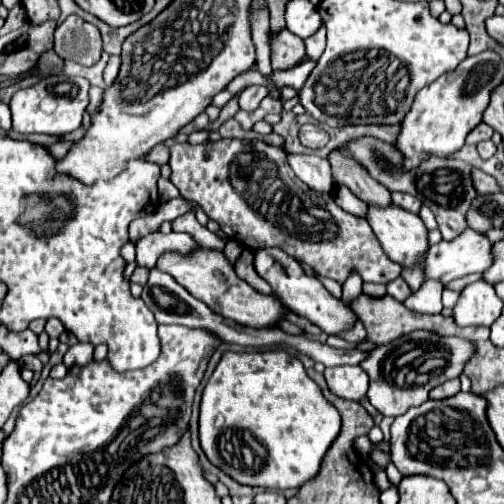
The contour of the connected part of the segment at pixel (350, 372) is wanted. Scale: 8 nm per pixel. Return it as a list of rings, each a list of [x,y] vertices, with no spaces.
[[[335,366],[325,368],[325,380],[333,394],[359,402],[367,394],[369,376],[361,366]]]

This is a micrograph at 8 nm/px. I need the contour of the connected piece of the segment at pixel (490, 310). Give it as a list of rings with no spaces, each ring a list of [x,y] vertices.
[[[485,280],[469,284],[453,308],[453,318],[459,326],[491,326],[503,308],[503,300]]]

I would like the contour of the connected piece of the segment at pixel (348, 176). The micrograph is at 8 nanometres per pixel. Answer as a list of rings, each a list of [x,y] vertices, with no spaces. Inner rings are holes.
[[[333,152],[329,156],[329,162],[333,166],[335,182],[345,184],[359,200],[383,208],[391,204],[391,192],[379,182],[375,182],[363,166],[359,166],[357,162],[347,162],[341,152]]]

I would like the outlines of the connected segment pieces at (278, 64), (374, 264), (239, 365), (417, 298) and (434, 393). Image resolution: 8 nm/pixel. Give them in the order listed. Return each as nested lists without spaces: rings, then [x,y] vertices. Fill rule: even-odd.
[[[281,30],[279,34],[271,36],[271,52],[273,70],[289,70],[307,58],[303,40],[295,38],[295,34],[289,30]]]
[[[223,138],[215,144],[199,146],[189,146],[183,142],[171,148],[171,182],[177,186],[183,198],[197,202],[203,212],[219,224],[227,238],[237,240],[243,248],[249,248],[253,252],[259,248],[281,248],[297,262],[307,264],[317,276],[331,278],[339,284],[343,284],[351,276],[351,272],[357,272],[363,282],[387,284],[397,278],[401,274],[401,266],[395,266],[395,262],[387,258],[369,222],[341,210],[331,194],[319,194],[307,184],[299,182],[293,176],[291,166],[287,166],[285,158],[285,150],[269,146],[261,140]]]
[[[283,348],[267,352],[225,352],[211,374],[199,414],[199,438],[207,458],[239,484],[269,490],[299,488],[319,472],[319,462],[341,430],[341,416],[321,394],[319,386],[307,376],[301,360]]]
[[[425,280],[423,286],[415,294],[411,294],[403,304],[409,310],[415,310],[415,312],[437,314],[437,312],[443,310],[443,304],[441,304],[443,290],[445,290],[443,282],[439,282],[439,280]]]
[[[459,378],[447,380],[447,382],[443,382],[441,386],[433,388],[433,390],[429,392],[429,398],[431,398],[431,400],[445,400],[445,398],[455,396],[457,392],[459,392]]]

